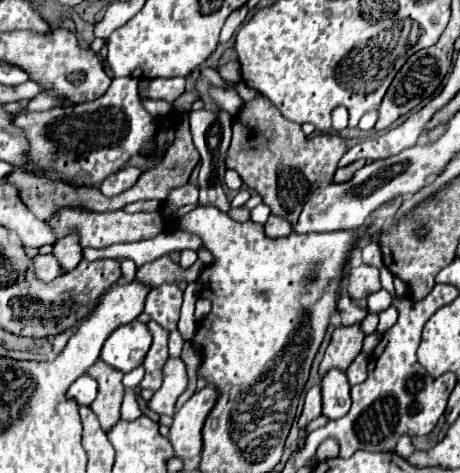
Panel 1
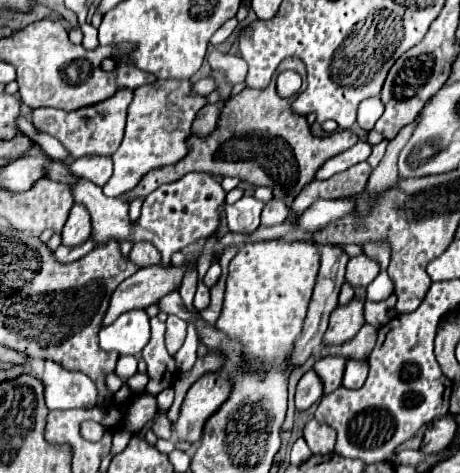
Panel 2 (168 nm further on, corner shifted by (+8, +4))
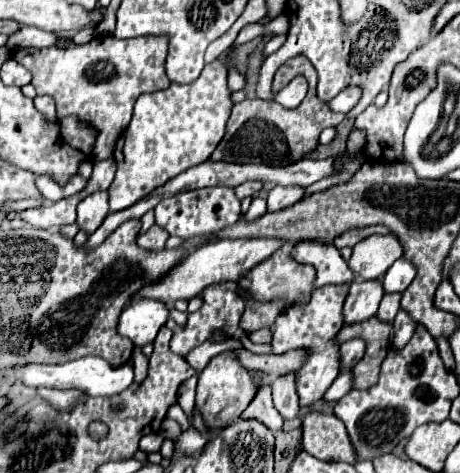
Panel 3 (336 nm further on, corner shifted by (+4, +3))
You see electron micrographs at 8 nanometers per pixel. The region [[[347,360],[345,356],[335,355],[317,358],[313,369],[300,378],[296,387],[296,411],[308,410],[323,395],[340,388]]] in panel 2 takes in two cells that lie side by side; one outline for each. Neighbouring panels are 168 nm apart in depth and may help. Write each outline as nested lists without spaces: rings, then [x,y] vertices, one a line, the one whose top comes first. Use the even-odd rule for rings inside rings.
[[[335,355],[317,358],[313,369],[324,383],[324,395],[331,394],[342,385],[347,360],[349,358],[345,356]]]
[[[314,369],[308,370],[298,382],[295,391],[296,411],[308,410],[324,395],[324,383]]]

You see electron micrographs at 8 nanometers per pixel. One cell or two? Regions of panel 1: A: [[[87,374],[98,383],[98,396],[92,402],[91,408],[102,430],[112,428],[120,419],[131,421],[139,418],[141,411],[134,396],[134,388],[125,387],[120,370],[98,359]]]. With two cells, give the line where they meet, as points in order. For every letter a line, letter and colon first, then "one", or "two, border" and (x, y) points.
A: two, border (125, 387), (120, 407), (121, 418)

